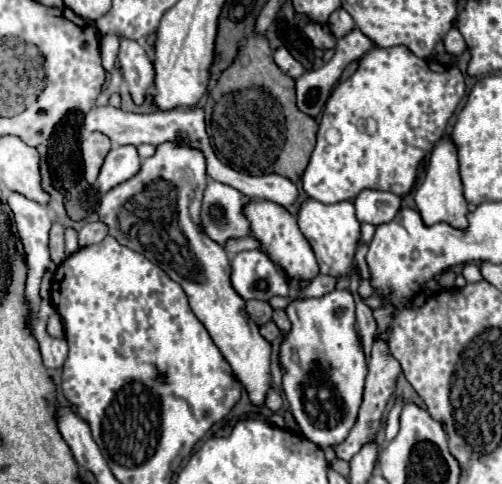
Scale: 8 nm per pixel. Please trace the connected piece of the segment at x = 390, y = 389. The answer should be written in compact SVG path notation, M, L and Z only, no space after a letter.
M376 340L374 348L372 348L372 354L370 354L370 366L368 366L368 378L366 378L364 402L362 402L362 408L360 408L360 416L358 416L356 426L350 430L348 438L334 448L338 458L350 460L366 442L374 440L374 436L376 436L376 432L378 432L378 428L382 424L382 414L384 414L386 402L394 394L394 386L396 386L396 376L398 374L400 374L400 364L396 362L396 358L390 356L390 352L386 348L386 342L384 340Z

